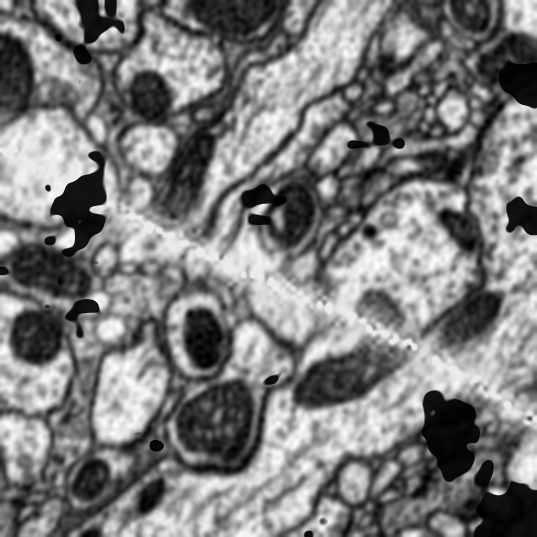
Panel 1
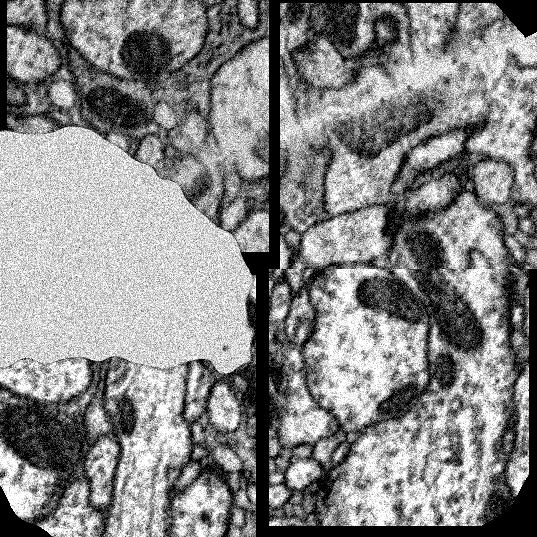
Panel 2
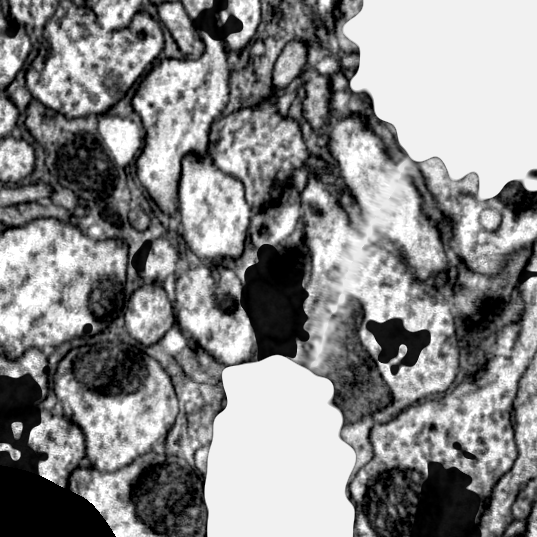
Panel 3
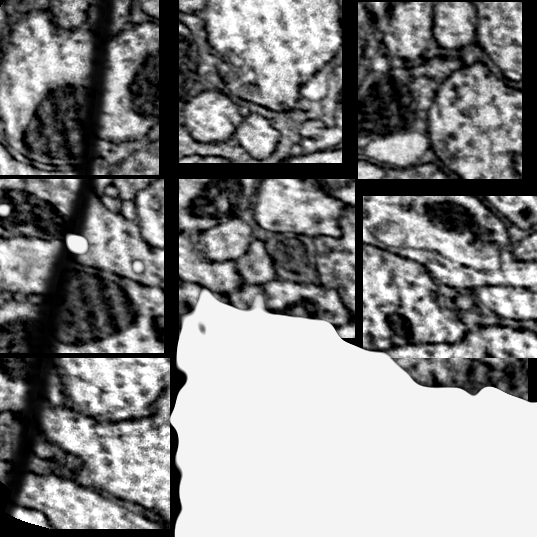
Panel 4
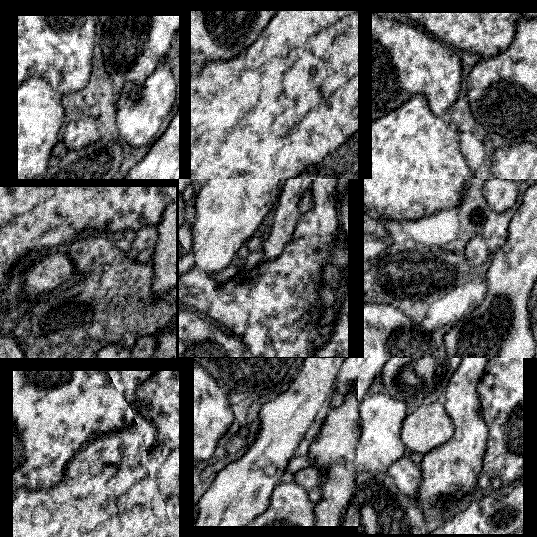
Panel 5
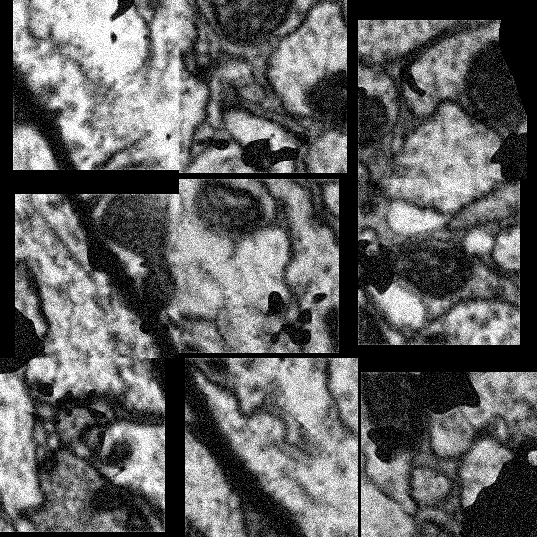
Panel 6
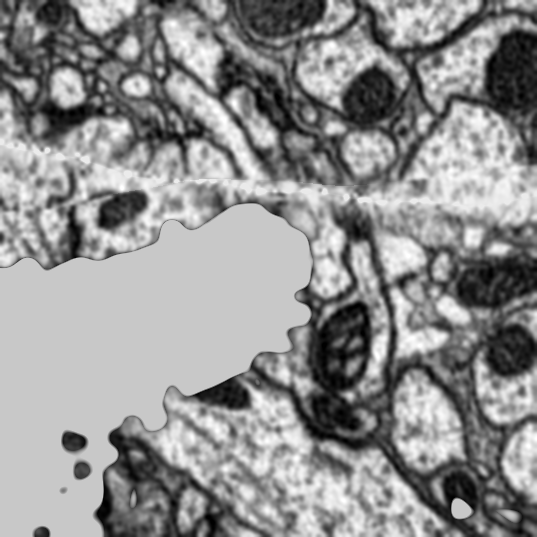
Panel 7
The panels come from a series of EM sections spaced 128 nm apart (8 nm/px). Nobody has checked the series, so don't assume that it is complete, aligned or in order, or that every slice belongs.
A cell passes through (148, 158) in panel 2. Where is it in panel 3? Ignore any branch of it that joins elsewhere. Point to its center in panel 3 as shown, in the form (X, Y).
(139, 219)

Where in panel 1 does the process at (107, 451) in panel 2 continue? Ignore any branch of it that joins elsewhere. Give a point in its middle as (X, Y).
(300, 2)

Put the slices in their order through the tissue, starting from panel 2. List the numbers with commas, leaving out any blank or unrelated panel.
2, 1, 7, 5, 6, 4, 3

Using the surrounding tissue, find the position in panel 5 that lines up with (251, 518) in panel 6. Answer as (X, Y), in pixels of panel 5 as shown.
(334, 157)

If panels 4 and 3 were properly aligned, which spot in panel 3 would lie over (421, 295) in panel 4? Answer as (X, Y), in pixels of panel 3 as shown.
(247, 119)

